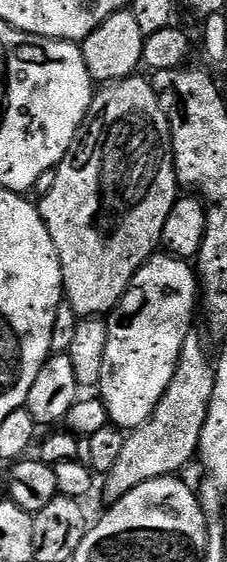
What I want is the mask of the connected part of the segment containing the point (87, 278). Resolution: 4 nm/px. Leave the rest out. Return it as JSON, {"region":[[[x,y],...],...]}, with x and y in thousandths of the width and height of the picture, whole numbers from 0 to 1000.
{"region":[[[590,133],[432,157],[392,192],[392,203],[374,208],[366,235],[352,238],[348,249],[308,262],[304,272],[247,297],[242,333],[225,333],[225,340],[207,340],[207,347],[176,352],[172,358],[181,388],[207,397],[207,411],[225,411],[225,425],[242,425],[242,447],[260,447],[260,468],[278,482],[278,511],[286,512],[282,534],[313,543],[344,566],[458,566],[493,557],[502,546],[529,539],[533,527],[568,514],[586,491],[617,482],[626,472],[661,457],[678,456],[683,445],[705,438],[718,397],[736,397],[736,383],[753,383],[753,368],[775,361],[784,349],[789,331],[762,288],[762,249],[753,247],[744,205],[709,183],[692,160],[674,157],[670,142],[639,139],[634,144],[621,133]]]}

